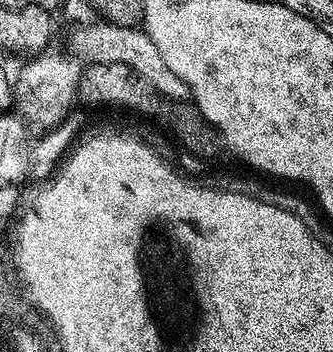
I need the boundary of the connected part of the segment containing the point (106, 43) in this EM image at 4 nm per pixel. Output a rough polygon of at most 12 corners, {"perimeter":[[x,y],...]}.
{"perimeter":[[87,22],[70,51],[88,65],[129,66],[160,97],[183,102],[185,82],[142,27]]}

